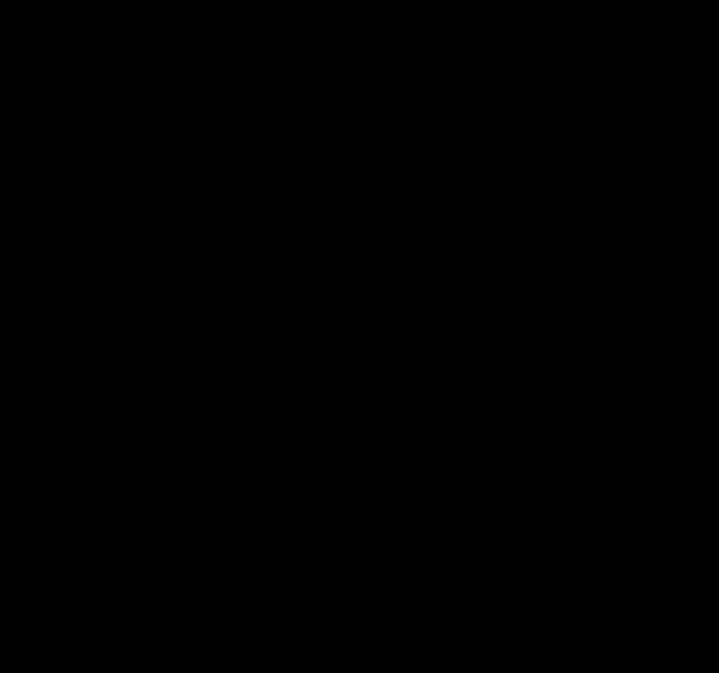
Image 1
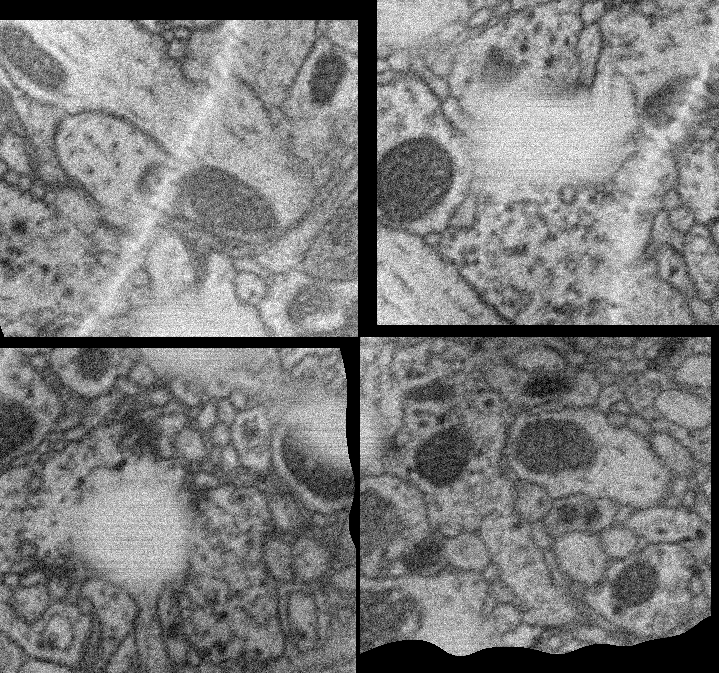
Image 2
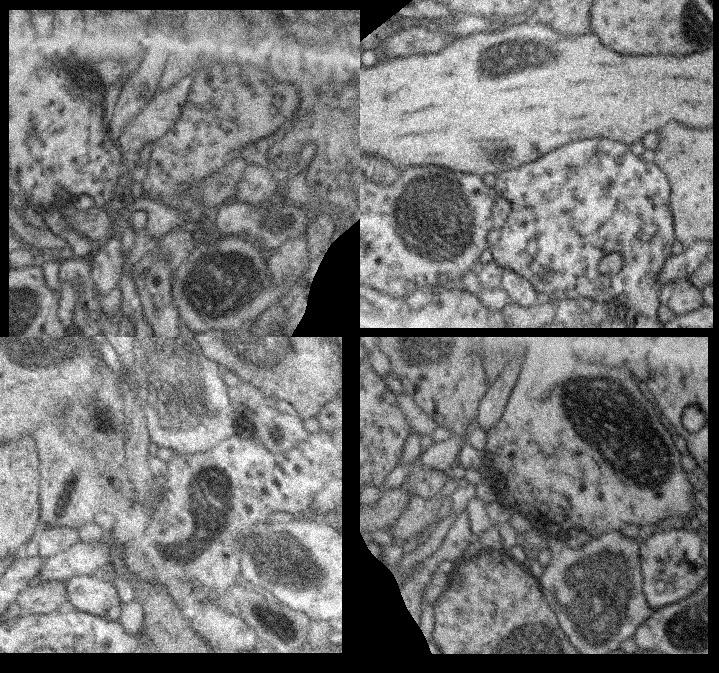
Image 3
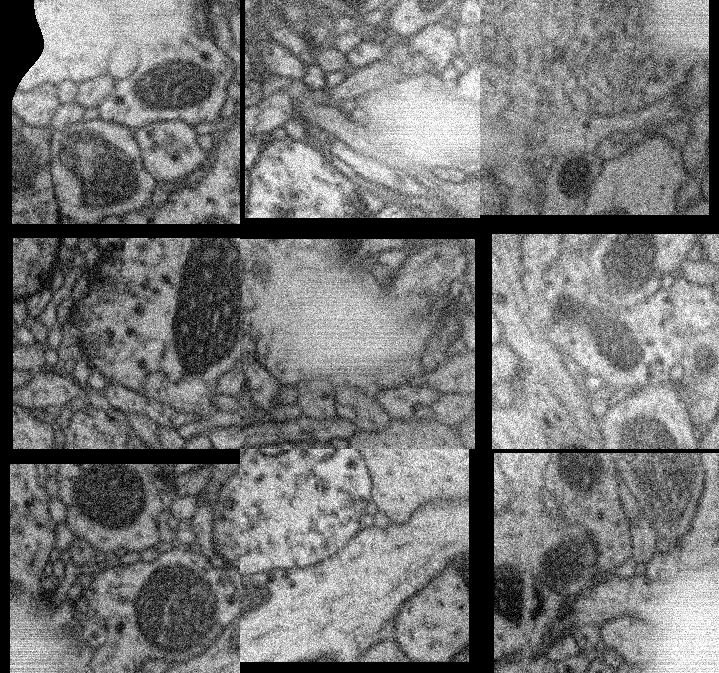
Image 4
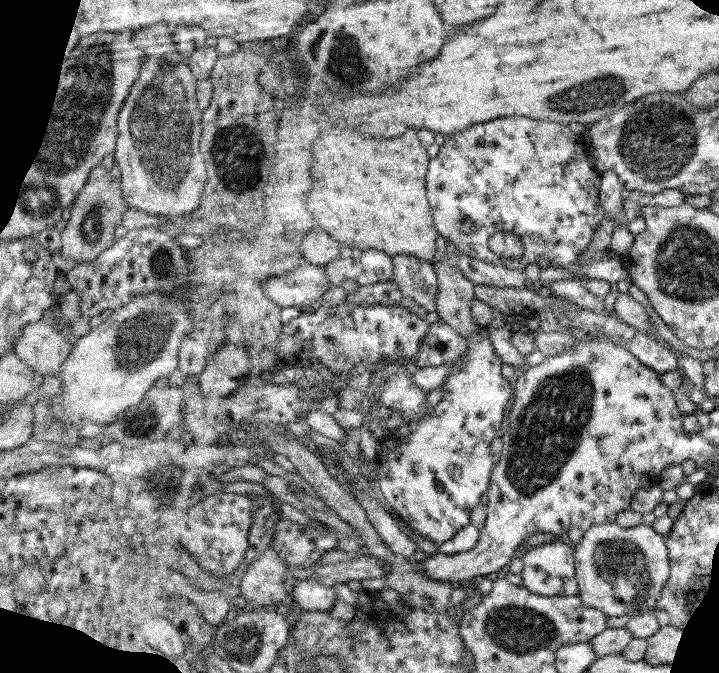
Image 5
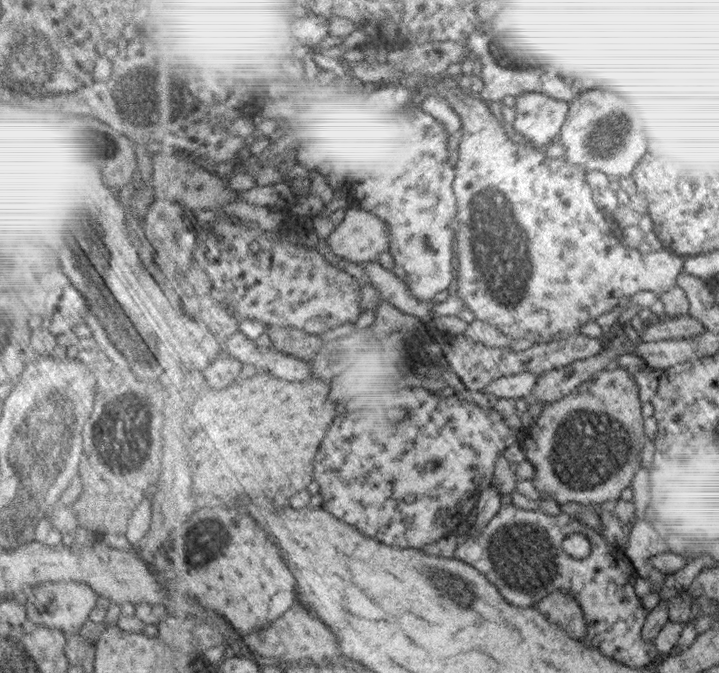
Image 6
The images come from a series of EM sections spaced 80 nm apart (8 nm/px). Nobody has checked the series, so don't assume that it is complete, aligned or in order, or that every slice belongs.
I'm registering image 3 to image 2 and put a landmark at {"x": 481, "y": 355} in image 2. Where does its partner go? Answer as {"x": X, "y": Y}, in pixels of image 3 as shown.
{"x": 188, "y": 606}

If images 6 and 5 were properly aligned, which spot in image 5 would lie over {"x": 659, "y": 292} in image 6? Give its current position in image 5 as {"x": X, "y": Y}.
{"x": 715, "y": 434}

